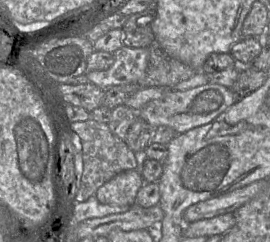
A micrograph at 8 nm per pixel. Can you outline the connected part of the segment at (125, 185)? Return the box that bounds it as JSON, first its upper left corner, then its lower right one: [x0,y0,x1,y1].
[95,170,144,206]

